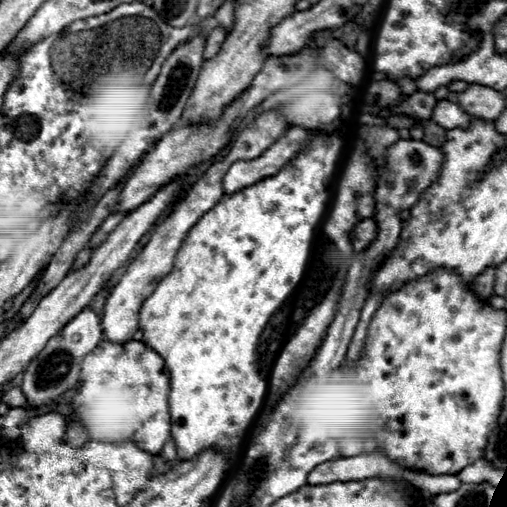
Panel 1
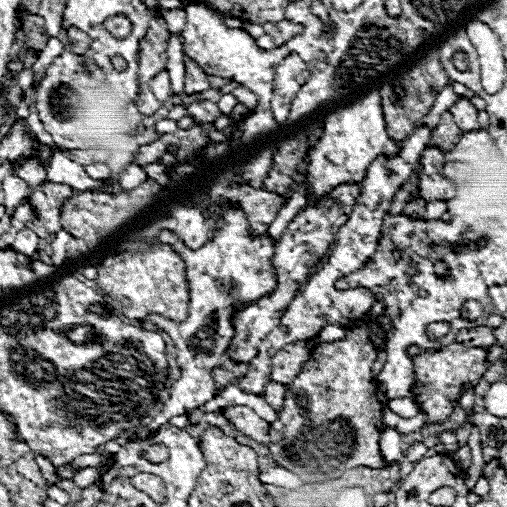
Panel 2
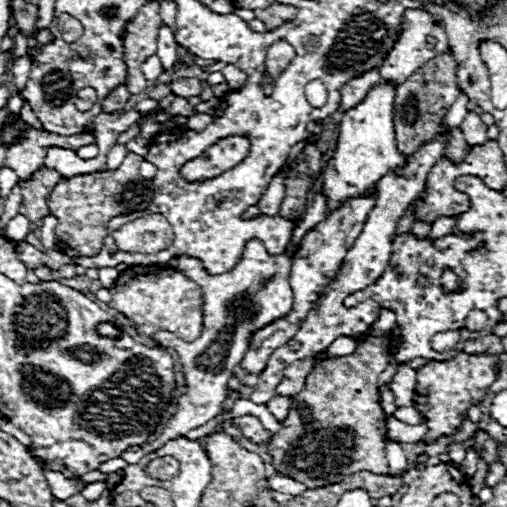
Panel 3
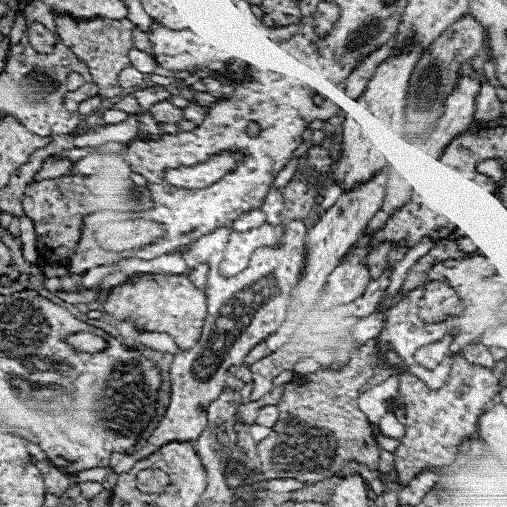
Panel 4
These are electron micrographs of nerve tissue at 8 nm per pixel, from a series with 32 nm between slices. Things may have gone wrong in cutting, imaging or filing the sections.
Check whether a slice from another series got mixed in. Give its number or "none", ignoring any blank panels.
1

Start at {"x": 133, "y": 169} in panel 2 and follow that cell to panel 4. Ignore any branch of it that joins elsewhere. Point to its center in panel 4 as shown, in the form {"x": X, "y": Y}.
{"x": 91, "y": 165}

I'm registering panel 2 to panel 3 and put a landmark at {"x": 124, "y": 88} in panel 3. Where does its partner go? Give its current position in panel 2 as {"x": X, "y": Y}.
{"x": 135, "y": 106}

